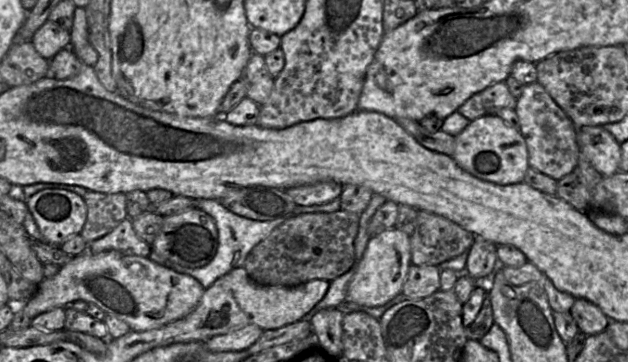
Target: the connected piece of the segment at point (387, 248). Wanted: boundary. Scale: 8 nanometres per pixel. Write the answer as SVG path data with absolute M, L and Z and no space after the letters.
M396 227L370 238L357 270L347 287L346 300L367 307L384 305L397 294L411 265L410 236Z

